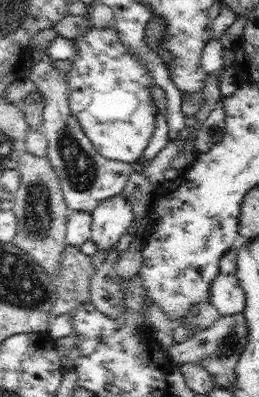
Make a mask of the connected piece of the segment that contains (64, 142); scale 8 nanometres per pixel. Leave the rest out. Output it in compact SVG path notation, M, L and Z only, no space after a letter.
M48 54L43 60L35 60L30 67L29 78L37 86L44 98L42 132L48 144L47 158L61 182L64 202L69 212L82 211L91 213L101 202L121 194L125 182L131 173L139 167L129 162L104 157L95 149L93 143L83 132L79 120L69 108L69 88L64 72L53 67L53 60Z

